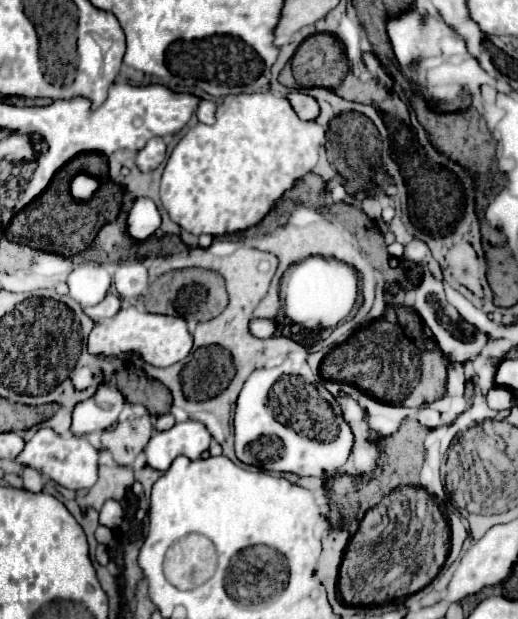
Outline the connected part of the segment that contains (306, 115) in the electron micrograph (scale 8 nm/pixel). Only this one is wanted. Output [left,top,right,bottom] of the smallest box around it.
[285,94,319,120]

